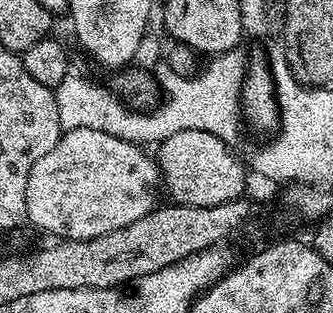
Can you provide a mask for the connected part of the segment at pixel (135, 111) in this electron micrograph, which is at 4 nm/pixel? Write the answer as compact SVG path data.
M239 48L229 50L226 54L220 54L209 59L206 67L189 74L178 74L169 68L157 71L156 81L160 87L160 101L153 108L143 112L138 108L128 108L127 103L113 89L97 86L86 78L81 78L78 72L71 72L60 80L58 86L53 87L54 99L56 100L56 112L60 112L60 124L63 131L75 130L76 128L96 128L96 132L108 132L108 136L117 136L120 140L135 142L138 146L145 147L146 142L157 144L168 140L168 136L176 136L176 132L196 128L200 132L212 132L212 136L220 136L231 144L237 143L238 129L243 129L244 119L240 105L242 82L246 79L246 64L248 61L247 51Z

